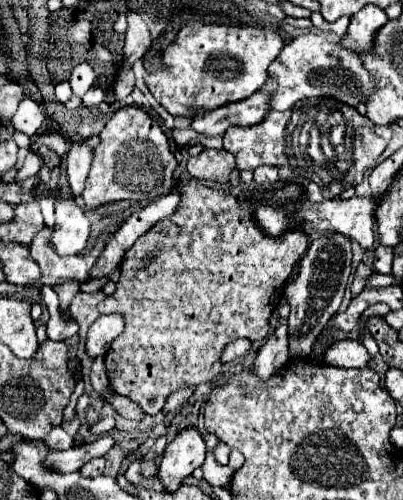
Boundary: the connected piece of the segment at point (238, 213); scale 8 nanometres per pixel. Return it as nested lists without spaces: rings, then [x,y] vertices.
[[[182,182],[180,184],[180,192],[182,192],[182,200],[178,204],[178,210],[172,214],[172,218],[164,218],[160,220],[154,228],[150,228],[144,236],[140,236],[134,246],[126,252],[124,260],[122,260],[122,266],[120,266],[120,280],[116,284],[116,292],[112,296],[106,296],[104,302],[98,304],[98,310],[100,314],[112,314],[112,312],[118,312],[124,316],[124,322],[126,322],[126,330],[122,332],[122,336],[118,336],[112,344],[112,348],[106,352],[106,372],[108,372],[108,378],[110,378],[110,384],[112,388],[122,394],[122,396],[128,396],[130,400],[138,402],[146,414],[158,414],[162,408],[164,408],[164,402],[166,398],[184,388],[184,386],[200,386],[200,384],[208,384],[212,380],[216,380],[220,376],[220,370],[222,370],[222,352],[224,348],[238,340],[238,338],[250,338],[250,340],[260,340],[264,336],[268,336],[270,328],[268,328],[268,320],[272,316],[272,312],[276,310],[280,298],[282,298],[282,288],[284,288],[284,282],[288,280],[288,276],[292,274],[294,270],[294,264],[300,260],[300,256],[304,256],[306,248],[308,248],[308,236],[304,232],[298,232],[298,230],[292,230],[292,232],[286,232],[284,236],[280,236],[280,240],[272,240],[268,236],[262,234],[260,228],[256,228],[256,222],[252,218],[252,204],[250,202],[244,202],[240,204],[236,196],[232,194],[226,194],[226,192],[218,192],[218,190],[212,190],[200,182]]]

